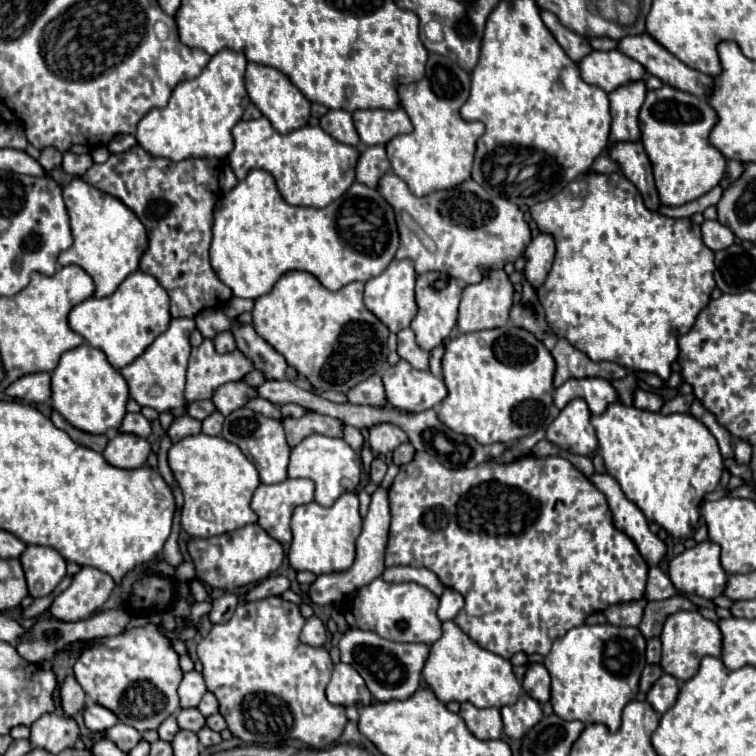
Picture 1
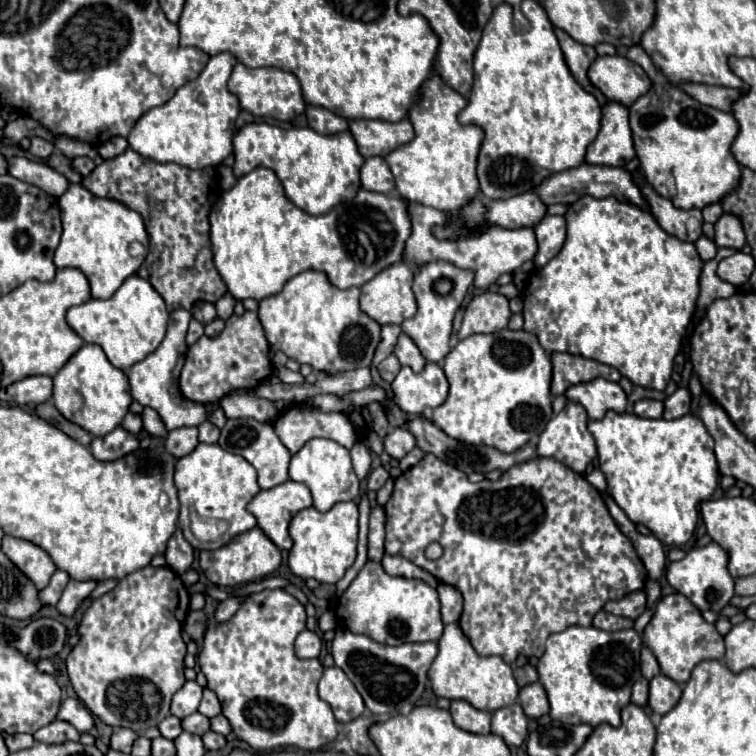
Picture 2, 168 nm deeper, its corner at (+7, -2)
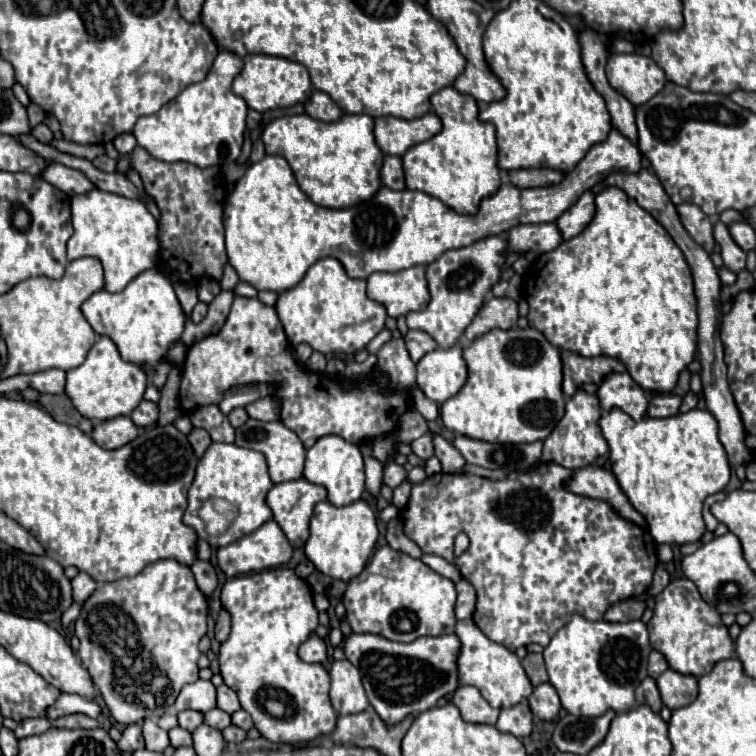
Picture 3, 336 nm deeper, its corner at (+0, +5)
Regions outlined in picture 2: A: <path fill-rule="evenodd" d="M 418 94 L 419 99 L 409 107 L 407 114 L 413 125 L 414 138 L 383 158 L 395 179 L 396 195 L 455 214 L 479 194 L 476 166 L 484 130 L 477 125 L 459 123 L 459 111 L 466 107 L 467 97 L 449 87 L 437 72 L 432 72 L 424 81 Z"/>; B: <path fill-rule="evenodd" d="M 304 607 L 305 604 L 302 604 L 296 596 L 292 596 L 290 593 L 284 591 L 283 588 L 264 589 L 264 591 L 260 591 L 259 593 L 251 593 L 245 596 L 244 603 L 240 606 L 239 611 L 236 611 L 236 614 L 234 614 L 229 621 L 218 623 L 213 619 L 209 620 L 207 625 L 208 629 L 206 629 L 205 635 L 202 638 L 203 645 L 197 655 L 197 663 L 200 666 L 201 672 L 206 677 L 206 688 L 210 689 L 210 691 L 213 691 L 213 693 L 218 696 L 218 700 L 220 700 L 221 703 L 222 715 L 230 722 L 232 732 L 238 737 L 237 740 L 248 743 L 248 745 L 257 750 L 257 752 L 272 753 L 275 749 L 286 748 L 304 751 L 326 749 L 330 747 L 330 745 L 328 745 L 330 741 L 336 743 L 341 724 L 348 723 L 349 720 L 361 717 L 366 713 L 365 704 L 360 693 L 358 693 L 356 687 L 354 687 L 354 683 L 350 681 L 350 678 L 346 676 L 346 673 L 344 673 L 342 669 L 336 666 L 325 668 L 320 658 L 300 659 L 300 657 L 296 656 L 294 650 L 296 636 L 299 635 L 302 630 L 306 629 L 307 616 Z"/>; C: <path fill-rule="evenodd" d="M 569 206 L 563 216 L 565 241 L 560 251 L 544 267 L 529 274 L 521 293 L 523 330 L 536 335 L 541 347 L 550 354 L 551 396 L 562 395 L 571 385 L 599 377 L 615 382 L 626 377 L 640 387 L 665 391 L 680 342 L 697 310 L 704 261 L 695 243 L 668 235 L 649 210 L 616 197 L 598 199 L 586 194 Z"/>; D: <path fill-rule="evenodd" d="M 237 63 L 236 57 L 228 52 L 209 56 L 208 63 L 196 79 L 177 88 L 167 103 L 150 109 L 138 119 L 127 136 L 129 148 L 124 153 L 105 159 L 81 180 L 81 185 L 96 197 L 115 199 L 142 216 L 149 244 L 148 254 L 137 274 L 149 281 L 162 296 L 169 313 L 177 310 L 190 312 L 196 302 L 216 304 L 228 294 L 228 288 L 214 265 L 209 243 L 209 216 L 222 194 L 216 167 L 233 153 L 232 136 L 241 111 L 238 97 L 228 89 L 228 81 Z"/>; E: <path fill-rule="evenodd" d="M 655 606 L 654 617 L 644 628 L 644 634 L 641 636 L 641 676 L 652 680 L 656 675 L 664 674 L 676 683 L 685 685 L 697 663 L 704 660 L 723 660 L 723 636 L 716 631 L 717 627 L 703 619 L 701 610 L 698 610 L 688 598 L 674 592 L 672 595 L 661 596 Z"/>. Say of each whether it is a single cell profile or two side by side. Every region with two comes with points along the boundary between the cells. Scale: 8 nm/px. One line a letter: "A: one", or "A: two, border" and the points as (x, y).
A: one
B: two, border (325, 668), (318, 681), (317, 692), (330, 707), (333, 716), (340, 724)
C: two, border (550, 354), (554, 351), (580, 354), (613, 366), (623, 376)
D: two, border (129, 148), (159, 162), (174, 162), (189, 168), (208, 165), (215, 167)
E: two, border (643, 646), (646, 646), (651, 651), (657, 660), (661, 673)

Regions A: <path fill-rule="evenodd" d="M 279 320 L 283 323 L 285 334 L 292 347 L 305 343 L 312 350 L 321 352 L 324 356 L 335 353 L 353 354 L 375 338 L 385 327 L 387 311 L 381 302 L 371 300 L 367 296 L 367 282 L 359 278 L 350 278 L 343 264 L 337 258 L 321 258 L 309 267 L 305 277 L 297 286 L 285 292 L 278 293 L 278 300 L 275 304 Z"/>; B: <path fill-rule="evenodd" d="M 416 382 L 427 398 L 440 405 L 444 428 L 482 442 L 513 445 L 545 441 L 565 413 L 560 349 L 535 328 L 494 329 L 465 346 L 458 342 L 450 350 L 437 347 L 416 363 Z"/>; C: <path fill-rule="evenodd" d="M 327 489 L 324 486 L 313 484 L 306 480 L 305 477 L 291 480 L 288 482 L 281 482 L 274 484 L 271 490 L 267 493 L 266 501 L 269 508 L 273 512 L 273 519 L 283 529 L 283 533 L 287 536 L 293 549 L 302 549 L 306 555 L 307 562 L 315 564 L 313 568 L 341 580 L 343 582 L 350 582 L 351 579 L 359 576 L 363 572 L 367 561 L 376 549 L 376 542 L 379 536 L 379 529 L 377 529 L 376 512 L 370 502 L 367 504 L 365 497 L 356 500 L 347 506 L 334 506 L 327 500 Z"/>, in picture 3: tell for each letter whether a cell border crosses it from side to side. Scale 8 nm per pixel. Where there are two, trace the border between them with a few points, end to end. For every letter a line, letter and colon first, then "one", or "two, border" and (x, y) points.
A: one
B: two, border (464, 346), (462, 358), (467, 369), (466, 380), (453, 395), (440, 405)
C: two, border (326, 500), (319, 501), (313, 508), (309, 520), (309, 534), (303, 549)

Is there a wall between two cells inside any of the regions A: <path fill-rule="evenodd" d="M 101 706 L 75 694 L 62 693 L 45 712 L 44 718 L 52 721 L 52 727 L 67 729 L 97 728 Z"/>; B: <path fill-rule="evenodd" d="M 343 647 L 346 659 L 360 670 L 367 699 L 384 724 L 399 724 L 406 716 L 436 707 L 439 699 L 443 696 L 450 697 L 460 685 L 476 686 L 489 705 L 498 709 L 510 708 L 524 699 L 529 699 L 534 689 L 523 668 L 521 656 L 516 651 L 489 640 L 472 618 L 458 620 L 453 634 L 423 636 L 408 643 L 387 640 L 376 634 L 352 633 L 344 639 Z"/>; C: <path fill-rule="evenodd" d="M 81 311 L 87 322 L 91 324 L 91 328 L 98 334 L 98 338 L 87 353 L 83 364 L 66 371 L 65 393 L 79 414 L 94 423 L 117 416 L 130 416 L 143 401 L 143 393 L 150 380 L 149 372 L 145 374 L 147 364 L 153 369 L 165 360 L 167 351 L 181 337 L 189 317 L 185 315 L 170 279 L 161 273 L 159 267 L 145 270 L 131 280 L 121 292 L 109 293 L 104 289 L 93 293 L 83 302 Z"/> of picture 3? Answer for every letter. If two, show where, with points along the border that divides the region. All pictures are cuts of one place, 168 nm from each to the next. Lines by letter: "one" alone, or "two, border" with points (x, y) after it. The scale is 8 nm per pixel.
A: two, border (96, 719), (77, 712), (61, 715), (52, 721)
B: two, border (455, 633), (460, 642), (460, 649), (456, 660), (460, 684)
C: two, border (98, 335), (106, 335), (126, 361), (136, 363), (145, 368)

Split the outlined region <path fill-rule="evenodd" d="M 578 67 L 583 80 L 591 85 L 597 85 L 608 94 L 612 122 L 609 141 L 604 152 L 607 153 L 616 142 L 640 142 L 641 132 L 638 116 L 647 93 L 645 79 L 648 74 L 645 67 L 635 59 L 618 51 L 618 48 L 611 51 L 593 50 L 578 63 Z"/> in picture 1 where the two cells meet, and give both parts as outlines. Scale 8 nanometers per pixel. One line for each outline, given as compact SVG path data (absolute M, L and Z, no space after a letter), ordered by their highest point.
M618 48L611 51L593 50L578 63L578 67L583 80L591 85L597 85L607 94L618 87L648 77L641 63L621 53Z
M645 80L635 81L608 93L612 117L607 153L616 142L640 142L639 111L647 93Z

